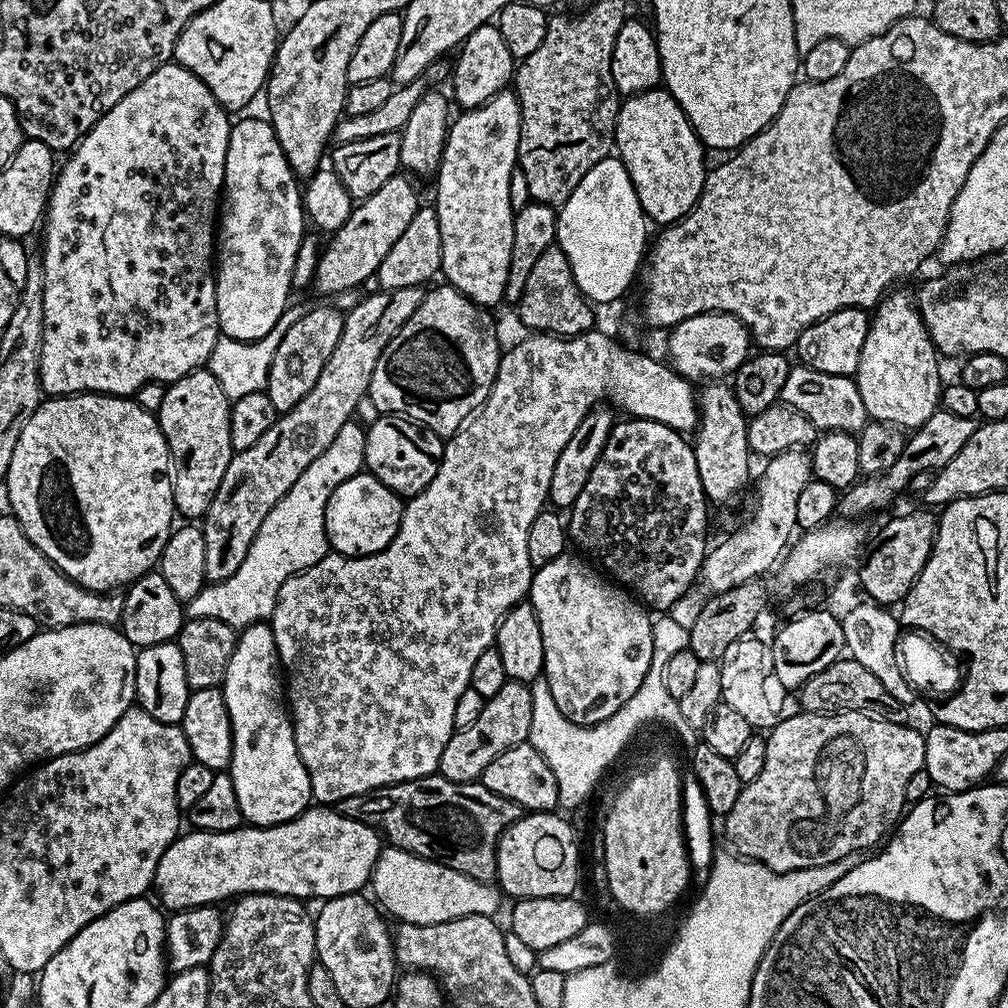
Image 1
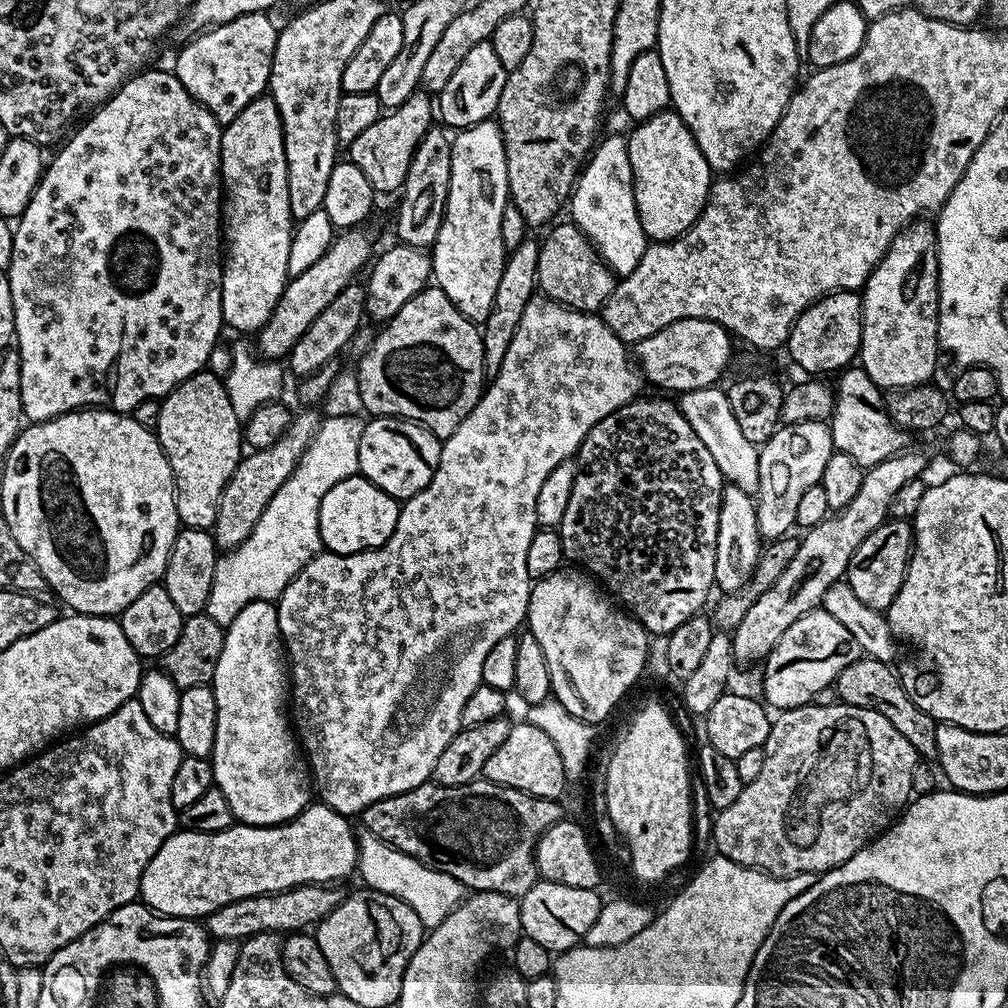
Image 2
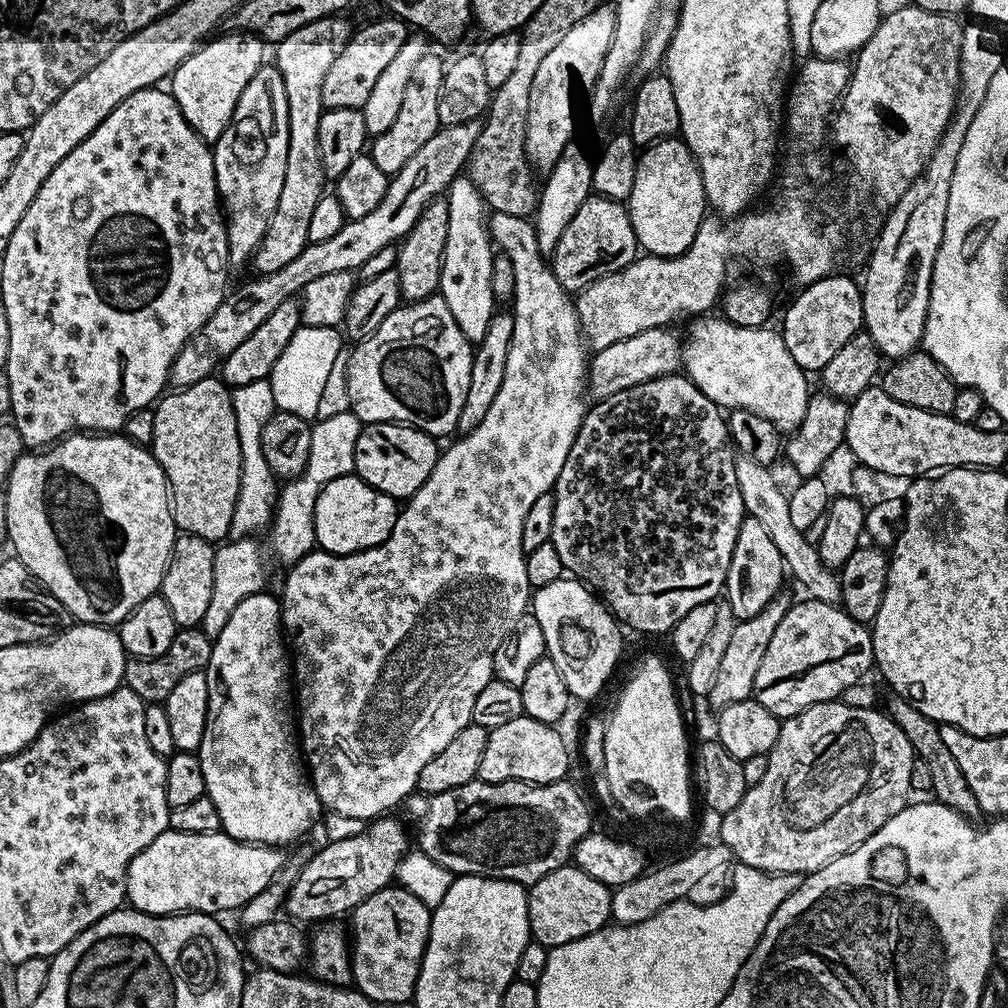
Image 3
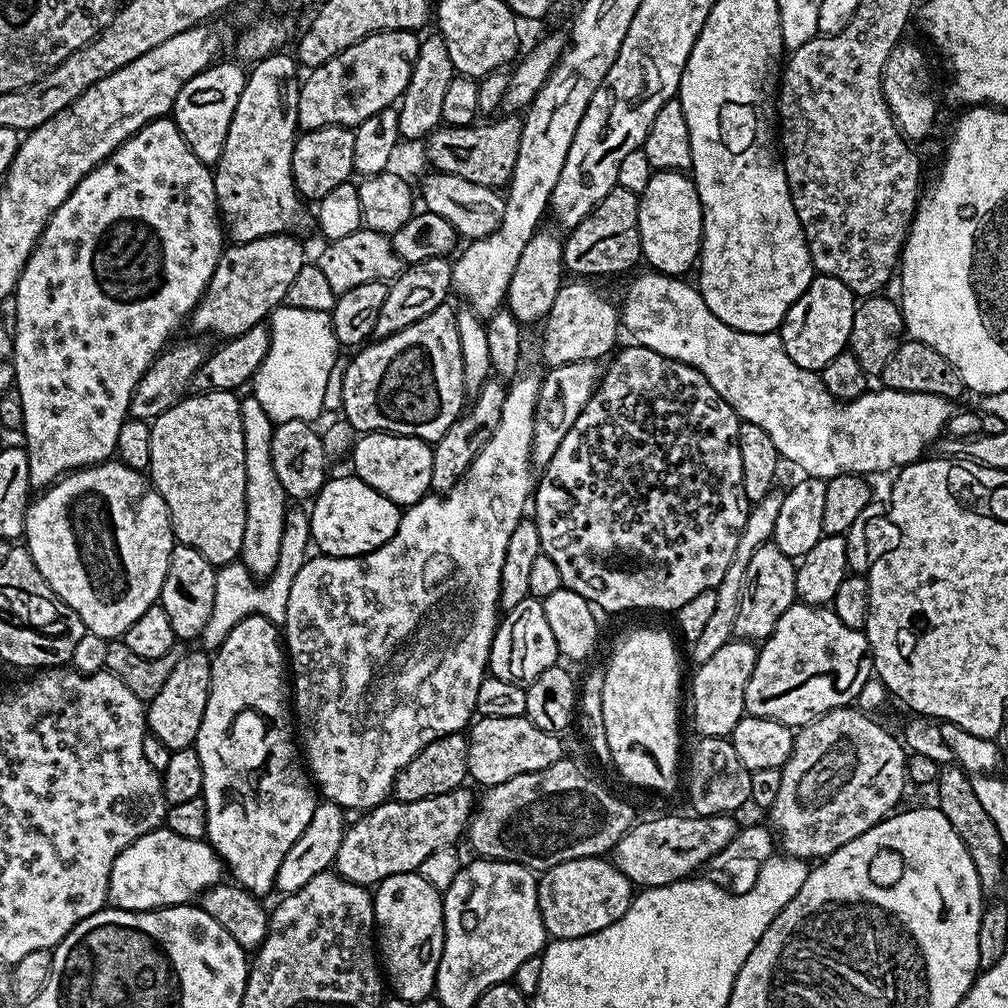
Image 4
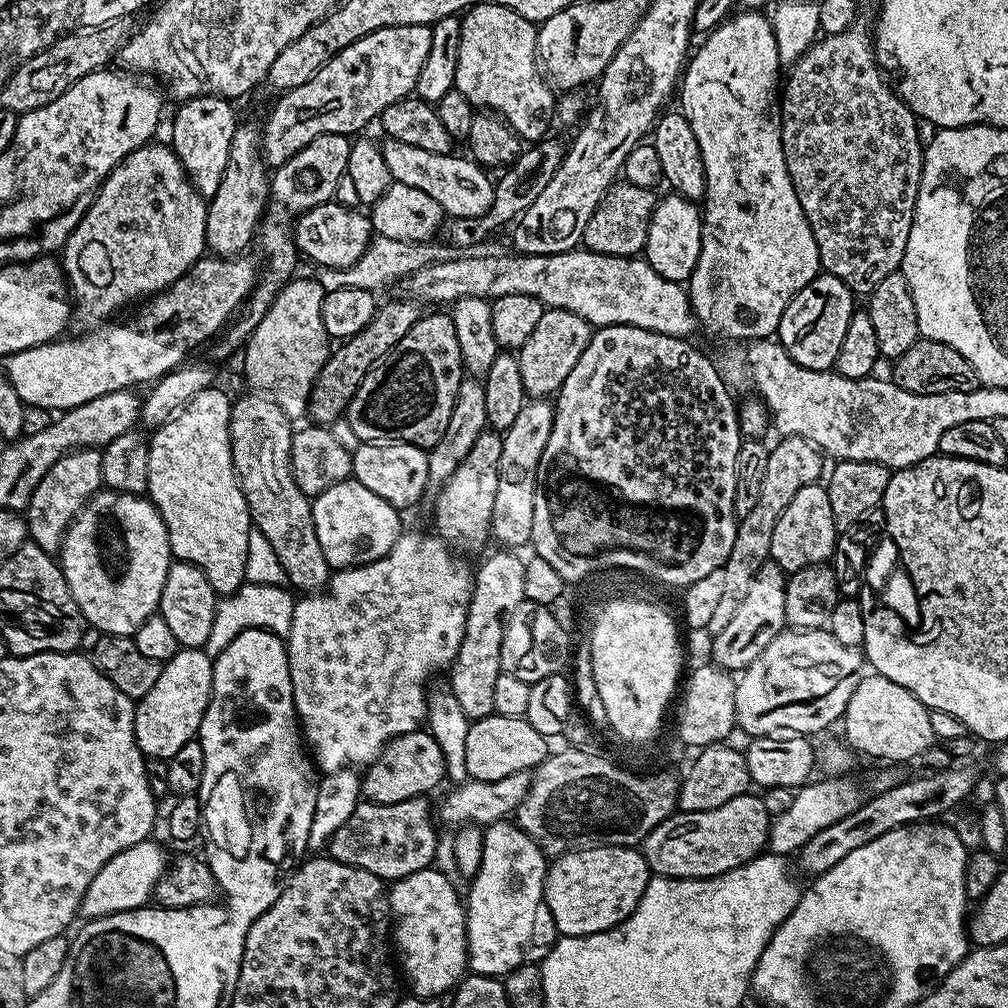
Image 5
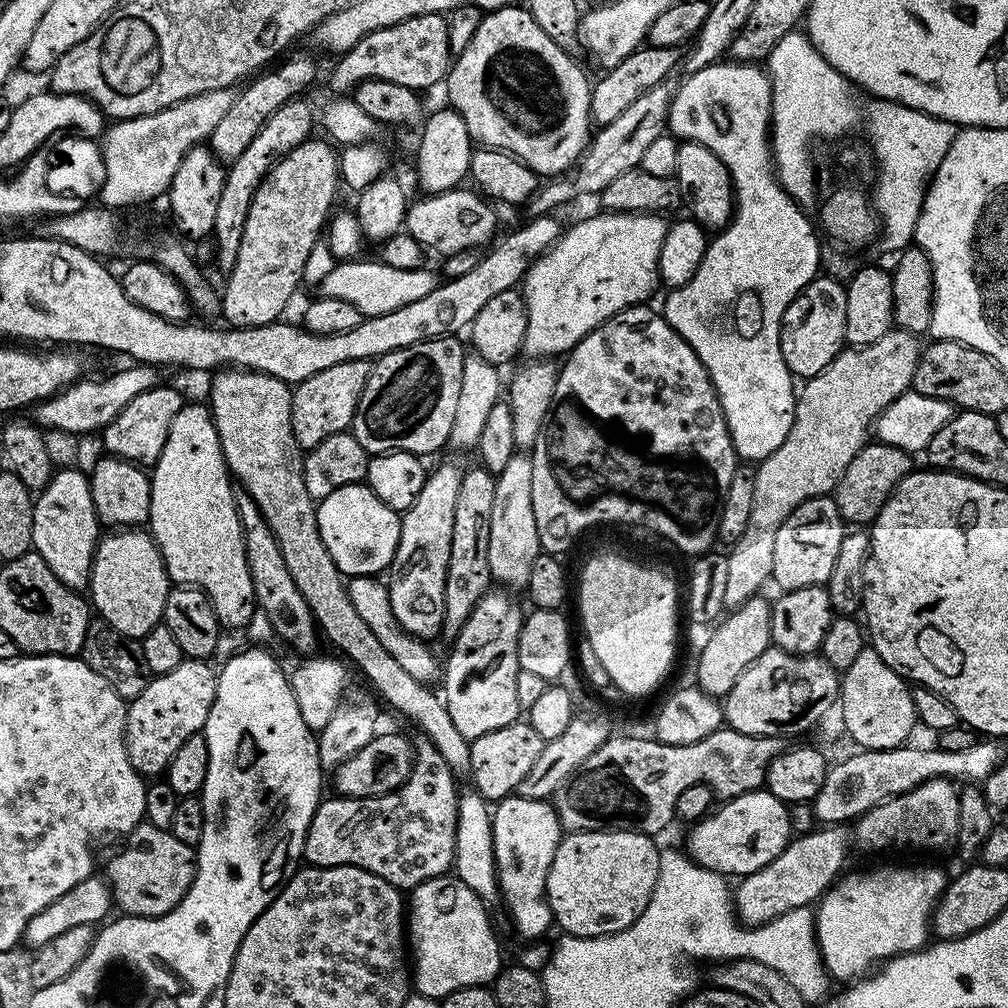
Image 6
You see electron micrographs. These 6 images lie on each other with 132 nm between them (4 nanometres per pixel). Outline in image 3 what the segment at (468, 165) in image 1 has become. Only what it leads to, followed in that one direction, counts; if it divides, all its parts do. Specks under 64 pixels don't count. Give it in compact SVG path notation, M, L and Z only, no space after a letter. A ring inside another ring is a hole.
M467 175L457 176L446 193L448 202L448 229L446 230L446 250L442 258L442 278L438 295L450 306L458 330L475 346L482 342L490 326L494 311L494 301L490 290L490 270L494 255L494 241L486 223L484 197L475 181Z

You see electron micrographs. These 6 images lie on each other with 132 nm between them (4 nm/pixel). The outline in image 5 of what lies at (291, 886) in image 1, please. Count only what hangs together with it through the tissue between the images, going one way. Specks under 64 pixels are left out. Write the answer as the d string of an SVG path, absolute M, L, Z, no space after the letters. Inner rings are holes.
M149 838L118 853L110 862L94 874L94 882L86 886L86 894L80 903L79 915L88 920L97 920L110 914L132 912L136 908L145 907L153 899L156 883L166 871L164 852L155 844L155 839Z

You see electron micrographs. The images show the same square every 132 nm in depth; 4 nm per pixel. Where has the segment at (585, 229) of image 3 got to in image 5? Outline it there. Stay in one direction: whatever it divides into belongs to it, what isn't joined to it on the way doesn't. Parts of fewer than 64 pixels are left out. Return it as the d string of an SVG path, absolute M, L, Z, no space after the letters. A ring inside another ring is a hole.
M613 182L594 214L590 214L590 222L586 222L583 247L590 252L601 252L607 256L639 257L646 246L650 218L656 209L657 199L657 193L653 189L627 182Z

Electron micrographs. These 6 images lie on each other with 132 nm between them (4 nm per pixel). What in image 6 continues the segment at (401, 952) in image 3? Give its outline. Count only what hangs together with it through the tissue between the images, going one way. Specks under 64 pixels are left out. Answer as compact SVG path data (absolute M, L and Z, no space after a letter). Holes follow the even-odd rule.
M445 874L442 876L435 876L426 882L422 882L417 888L411 889L410 896L412 896L412 904L410 900L410 907L406 912L406 928L410 933L410 956L411 959L412 956L416 959L416 968L414 964L415 991L421 996L429 996L435 1000L440 1000L459 988L478 986L479 984L485 986L491 985L502 967L502 961L500 961L500 944L498 942L500 940L498 939L497 930L489 916L489 909L485 907L485 904L480 900L478 894L476 894L474 890L470 890L469 886L466 886L465 882L462 882L455 874Z

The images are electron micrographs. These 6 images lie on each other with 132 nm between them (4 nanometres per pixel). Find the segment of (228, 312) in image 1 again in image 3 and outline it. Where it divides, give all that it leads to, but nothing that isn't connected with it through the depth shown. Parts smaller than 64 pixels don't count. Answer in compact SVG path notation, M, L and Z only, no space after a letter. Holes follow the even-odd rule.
M265 62L260 69L246 82L246 90L242 90L242 98L238 98L238 106L232 115L230 126L222 134L222 138L214 145L212 157L216 171L216 191L222 201L222 211L226 217L228 230L228 263L246 264L250 254L260 245L260 239L266 234L268 225L272 223L272 215L278 206L278 198L282 194L282 182L286 178L286 154L288 153L288 103L286 102L286 82L276 69L275 63Z

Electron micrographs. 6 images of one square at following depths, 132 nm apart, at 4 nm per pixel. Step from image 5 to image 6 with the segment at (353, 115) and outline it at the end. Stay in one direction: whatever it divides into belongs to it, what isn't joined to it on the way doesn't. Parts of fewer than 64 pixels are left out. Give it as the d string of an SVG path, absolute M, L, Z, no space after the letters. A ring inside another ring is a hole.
M438 13L419 14L366 34L350 51L343 53L332 72L333 93L351 93L364 80L385 80L417 90L432 88L447 77L453 59L447 19ZM304 98L288 100L264 123L254 142L246 146L241 157L227 165L222 198L218 198L218 210L214 217L214 230L210 237L214 245L214 264L220 267L224 274L234 270L234 262L238 262L238 249L242 247L242 230L246 230L246 218L250 214L250 202L258 190L265 174L272 169L273 164L285 156L291 148L297 148L313 135L314 108L304 101Z

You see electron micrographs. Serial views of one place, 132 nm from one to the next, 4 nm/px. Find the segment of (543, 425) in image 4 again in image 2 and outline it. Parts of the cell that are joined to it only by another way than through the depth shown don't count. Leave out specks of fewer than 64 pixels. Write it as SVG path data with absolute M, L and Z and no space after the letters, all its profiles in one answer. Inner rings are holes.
M686 318L641 340L635 345L634 360L647 383L649 380L673 394L693 392L699 388L711 388L719 381L716 379L728 368L732 343L734 340L728 329L722 327L717 320Z

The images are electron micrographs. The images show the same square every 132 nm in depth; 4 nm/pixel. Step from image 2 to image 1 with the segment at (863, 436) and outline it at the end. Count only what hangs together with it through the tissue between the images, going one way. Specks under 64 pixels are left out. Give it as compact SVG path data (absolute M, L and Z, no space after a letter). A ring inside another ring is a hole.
M803 366L789 367L786 383L782 385L780 400L789 408L798 410L818 430L824 432L859 433L869 419L866 406L862 402L862 394L858 390L855 379L838 374L822 374L813 368Z

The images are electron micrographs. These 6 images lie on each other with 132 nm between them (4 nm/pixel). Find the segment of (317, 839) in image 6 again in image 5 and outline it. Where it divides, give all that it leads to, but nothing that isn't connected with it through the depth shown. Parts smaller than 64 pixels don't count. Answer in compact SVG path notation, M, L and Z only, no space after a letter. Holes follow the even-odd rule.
M422 796L393 804L360 802L346 822L334 831L326 852L331 859L365 868L385 882L395 882L418 870L433 867L436 858L438 831L434 823L434 808Z

